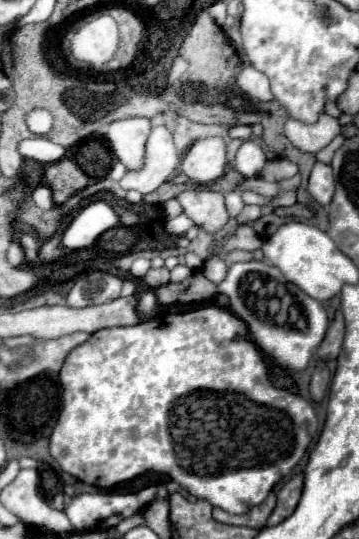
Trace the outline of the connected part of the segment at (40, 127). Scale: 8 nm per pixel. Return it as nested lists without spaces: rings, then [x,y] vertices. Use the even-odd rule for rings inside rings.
[[[33,109],[25,115],[25,123],[31,133],[35,135],[45,135],[51,131],[53,125],[53,115],[47,109]]]

